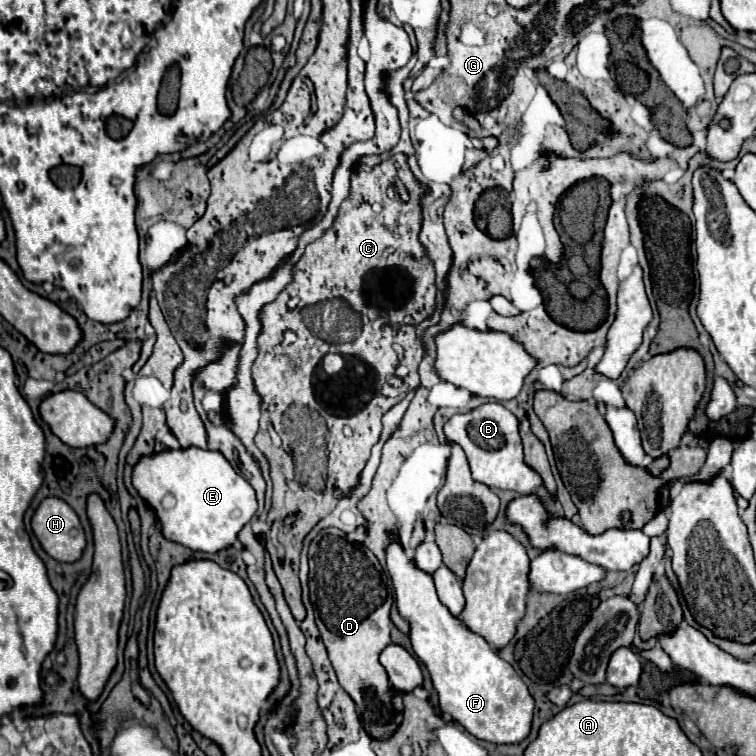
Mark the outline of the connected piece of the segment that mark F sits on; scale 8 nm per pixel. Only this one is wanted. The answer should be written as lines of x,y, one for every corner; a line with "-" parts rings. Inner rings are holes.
388,531
386,569
392,577
396,607
410,625
414,653
428,669
434,689
440,695
440,709
458,721
474,737
490,743
518,743
532,727
534,699
516,671
498,657
498,653
474,631
470,631
456,615
444,607
434,589
430,573
422,571
406,553
402,543

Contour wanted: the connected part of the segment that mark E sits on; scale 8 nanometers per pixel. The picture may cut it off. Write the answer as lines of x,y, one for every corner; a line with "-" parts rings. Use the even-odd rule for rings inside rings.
186,447
186,449
164,449
160,453
142,455
132,469
132,485
146,501
146,505
154,511
158,523
162,525
162,535
168,541
190,547
192,551
208,551
216,553
224,547
236,543
238,531
252,519
256,513
256,495
250,483
238,475
228,459
220,451

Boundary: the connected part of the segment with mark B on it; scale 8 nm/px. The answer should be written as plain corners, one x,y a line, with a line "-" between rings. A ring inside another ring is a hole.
484,403
468,413
456,413
444,425
446,439
458,443
470,463
474,481
480,481
496,489
512,489
518,493
530,493
540,489
542,477
524,461
522,441
518,435
518,419
500,403

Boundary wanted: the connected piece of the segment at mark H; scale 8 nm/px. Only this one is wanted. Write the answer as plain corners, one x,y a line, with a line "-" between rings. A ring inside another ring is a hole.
56,497
40,501
32,515
32,531
38,537
42,549
62,563
78,561
86,537
74,509

